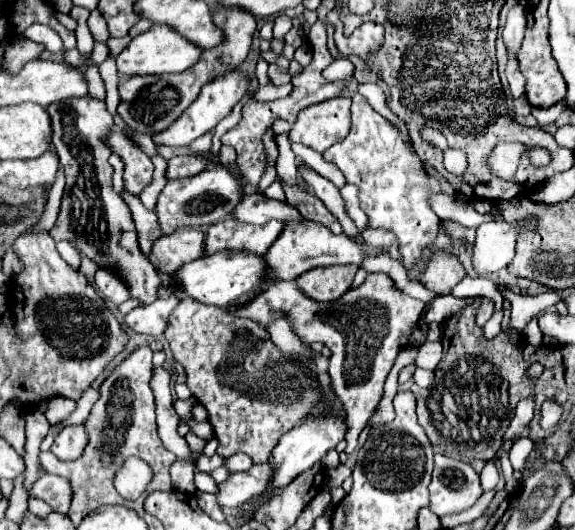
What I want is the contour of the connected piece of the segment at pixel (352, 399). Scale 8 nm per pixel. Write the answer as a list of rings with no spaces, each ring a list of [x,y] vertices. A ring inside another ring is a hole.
[[[369,273],[363,285],[347,291],[339,301],[331,303],[317,303],[303,297],[295,281],[279,281],[279,285],[271,285],[267,291],[259,293],[251,305],[243,305],[243,309],[233,311],[233,315],[247,317],[259,325],[265,325],[265,317],[267,321],[291,317],[295,333],[299,333],[299,339],[303,343],[321,341],[331,349],[331,389],[341,401],[349,423],[349,431],[345,435],[347,455],[351,455],[351,451],[357,447],[361,429],[383,397],[385,379],[399,351],[403,351],[403,335],[407,347],[411,327],[419,321],[421,313],[423,303],[419,299],[403,295],[401,291],[393,291],[393,281],[385,273]]]

